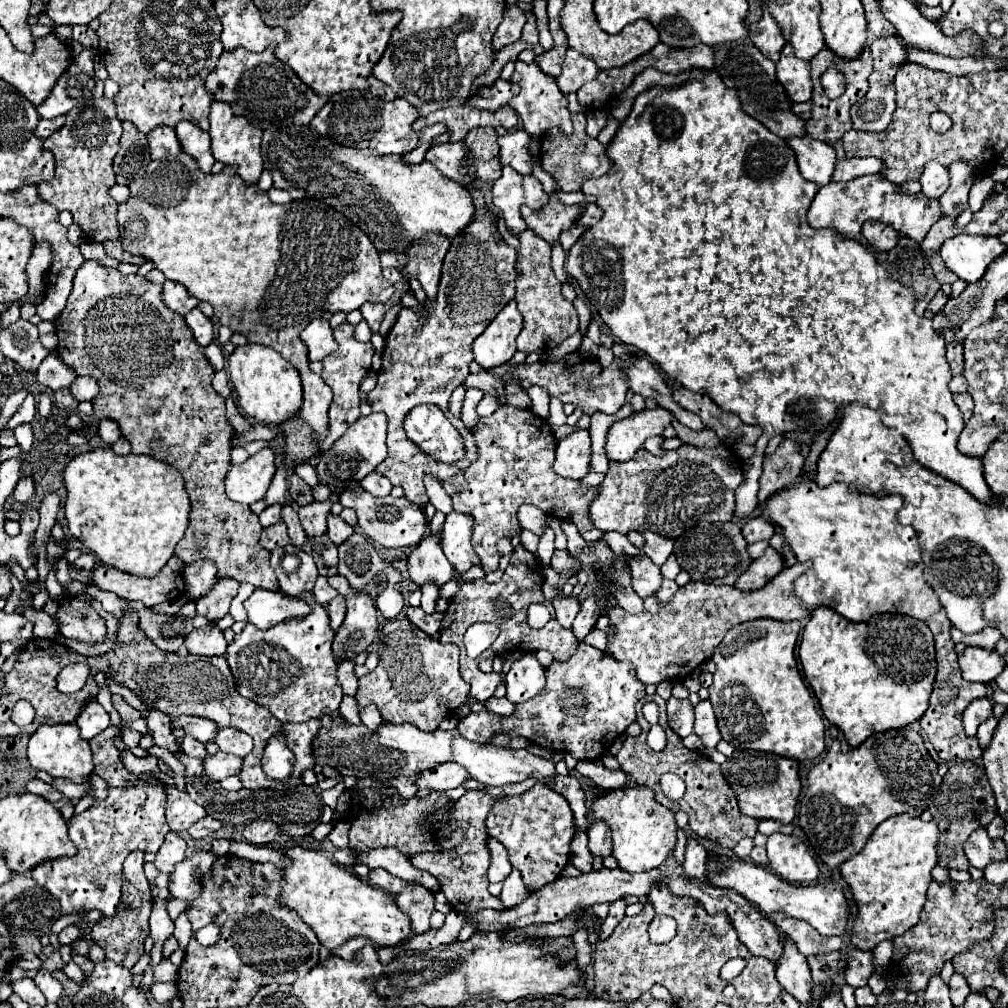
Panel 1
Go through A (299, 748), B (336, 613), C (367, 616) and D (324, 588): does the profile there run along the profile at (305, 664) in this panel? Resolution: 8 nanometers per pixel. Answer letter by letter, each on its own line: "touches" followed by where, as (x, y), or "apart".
A: touches (304, 721)
B: touches (329, 619)
C: touches (329, 648)
D: touches (316, 600)

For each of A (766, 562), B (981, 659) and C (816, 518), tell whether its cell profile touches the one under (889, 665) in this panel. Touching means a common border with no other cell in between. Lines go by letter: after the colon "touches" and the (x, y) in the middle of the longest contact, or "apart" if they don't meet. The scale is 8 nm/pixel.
A: apart
B: apart
C: touches (870, 617)

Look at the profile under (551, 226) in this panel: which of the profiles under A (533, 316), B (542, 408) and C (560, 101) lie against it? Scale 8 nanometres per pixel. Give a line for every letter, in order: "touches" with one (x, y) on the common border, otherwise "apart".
A: touches (539, 237)
B: apart
C: apart

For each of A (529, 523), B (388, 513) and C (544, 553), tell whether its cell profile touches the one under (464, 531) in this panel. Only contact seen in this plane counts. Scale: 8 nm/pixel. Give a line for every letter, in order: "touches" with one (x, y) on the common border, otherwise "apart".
A: apart
B: apart
C: apart

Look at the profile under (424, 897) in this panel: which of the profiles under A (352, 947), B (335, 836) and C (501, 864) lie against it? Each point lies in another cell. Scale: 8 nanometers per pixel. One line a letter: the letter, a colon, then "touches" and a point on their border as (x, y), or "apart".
A: apart
B: apart
C: apart

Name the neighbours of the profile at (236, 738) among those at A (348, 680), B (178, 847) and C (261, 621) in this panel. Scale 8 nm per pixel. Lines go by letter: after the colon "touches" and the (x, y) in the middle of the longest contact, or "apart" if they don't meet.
A: apart
B: apart
C: apart

